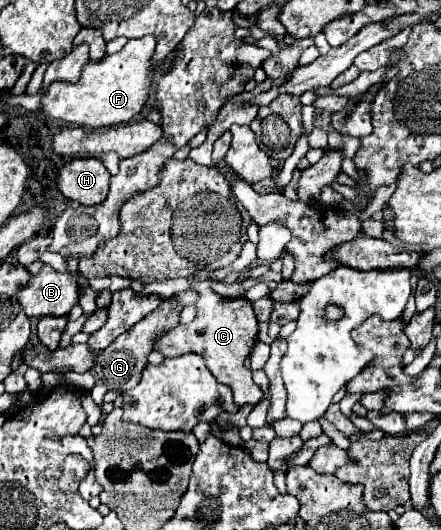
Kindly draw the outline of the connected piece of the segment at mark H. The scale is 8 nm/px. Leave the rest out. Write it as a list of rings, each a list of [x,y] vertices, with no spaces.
[[[76,158],[68,162],[56,180],[58,190],[84,206],[100,204],[108,194],[110,172],[98,158]]]

